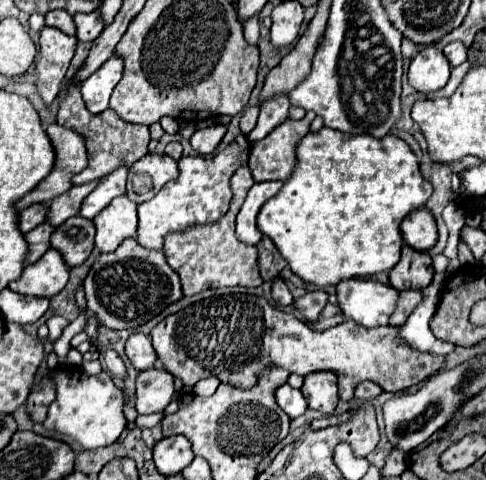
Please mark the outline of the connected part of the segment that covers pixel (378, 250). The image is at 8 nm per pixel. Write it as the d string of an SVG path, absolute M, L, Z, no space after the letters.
M324 126L298 142L298 166L284 182L282 190L260 208L258 228L272 238L292 272L304 282L336 286L348 278L392 270L400 260L404 244L400 222L410 212L422 208L430 196L432 184L422 176L414 152L402 138L394 134L386 134L384 138L370 138L368 134L352 136Z

